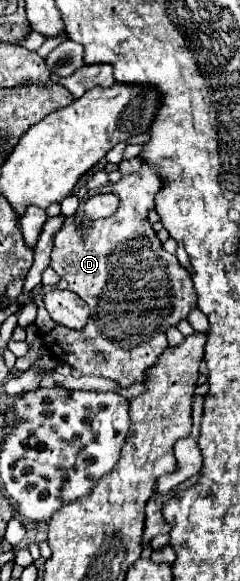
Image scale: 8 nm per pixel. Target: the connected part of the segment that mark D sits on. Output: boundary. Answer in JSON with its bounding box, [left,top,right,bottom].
[36,164,198,388]

